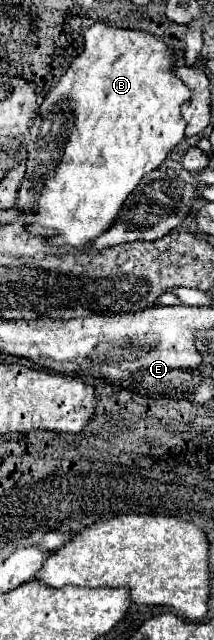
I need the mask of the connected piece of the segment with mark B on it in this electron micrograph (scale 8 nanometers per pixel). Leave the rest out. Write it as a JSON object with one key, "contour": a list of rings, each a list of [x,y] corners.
{"contour":[[[94,23],[86,31],[84,41],[84,51],[60,77],[56,87],[46,93],[38,117],[30,127],[30,137],[26,139],[26,173],[18,191],[18,203],[40,213],[42,227],[58,231],[56,237],[48,239],[48,245],[76,245],[80,251],[114,225],[124,201],[140,179],[158,169],[170,149],[180,143],[186,129],[180,105],[192,93],[172,73],[172,47],[146,31]]]}

